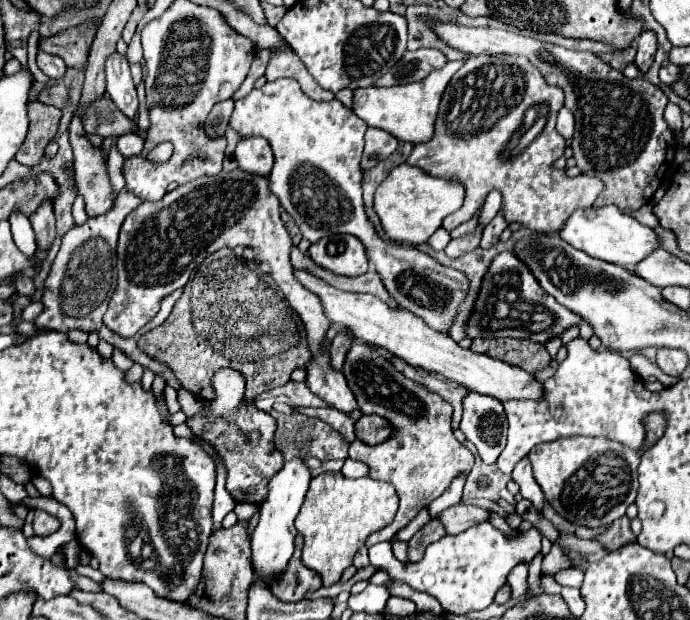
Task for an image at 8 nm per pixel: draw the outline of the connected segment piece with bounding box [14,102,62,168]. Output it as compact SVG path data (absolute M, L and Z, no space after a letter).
M28 102L28 120L30 120L30 128L26 134L24 144L20 146L20 150L16 152L14 160L24 164L24 166L38 166L40 158L44 156L44 148L46 144L54 138L58 124L60 124L62 112L46 106L42 102Z

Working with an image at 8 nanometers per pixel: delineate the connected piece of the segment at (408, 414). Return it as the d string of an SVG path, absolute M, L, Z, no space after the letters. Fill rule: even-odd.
M352 338L350 350L344 358L342 374L346 376L346 382L354 392L362 414L378 414L376 402L396 402L396 406L400 406L400 410L380 410L380 416L384 416L396 428L396 434L376 446L368 446L358 439L350 445L350 458L364 462L370 470L370 478L386 480L394 484L398 492L400 508L396 518L386 528L374 532L366 540L366 546L390 542L394 534L404 528L424 506L428 506L428 502L436 500L456 476L468 474L472 470L474 454L452 434L452 406L438 394L430 392L424 384L408 380L374 348L370 350L370 346L364 346L364 342Z

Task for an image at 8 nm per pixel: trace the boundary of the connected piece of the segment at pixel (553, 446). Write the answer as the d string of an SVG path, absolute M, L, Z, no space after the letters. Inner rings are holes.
M570 436L542 442L528 452L528 460L548 504L578 526L598 528L610 524L624 516L626 508L638 496L636 468L640 464L640 452L610 438Z

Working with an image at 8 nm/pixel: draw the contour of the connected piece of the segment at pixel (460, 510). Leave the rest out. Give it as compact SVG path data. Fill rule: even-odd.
M458 502L440 514L440 520L446 528L447 534L456 535L480 522L490 520L490 512L478 506L466 506L464 502Z

